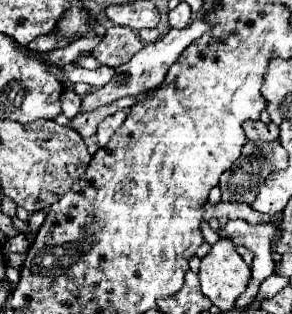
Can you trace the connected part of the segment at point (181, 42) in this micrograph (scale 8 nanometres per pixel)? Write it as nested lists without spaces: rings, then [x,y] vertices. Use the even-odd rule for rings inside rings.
[[[197,18],[193,24],[189,24],[189,28],[183,28],[183,30],[175,30],[175,28],[173,28],[173,30],[169,30],[163,38],[159,38],[157,42],[143,46],[143,50],[137,52],[127,64],[115,68],[117,74],[111,78],[111,82],[109,82],[105,88],[93,90],[91,94],[85,94],[85,96],[81,98],[81,112],[89,112],[89,110],[95,110],[95,108],[99,108],[99,106],[111,104],[111,102],[115,102],[115,100],[119,100],[119,98],[137,96],[137,94],[141,94],[141,92],[147,92],[147,90],[159,86],[159,84],[165,80],[165,74],[167,74],[169,66],[171,66],[173,62],[177,62],[179,54],[181,54],[193,40],[197,40],[201,34],[209,32],[209,30],[211,30],[211,26],[207,24],[207,20],[205,20],[205,18]]]

